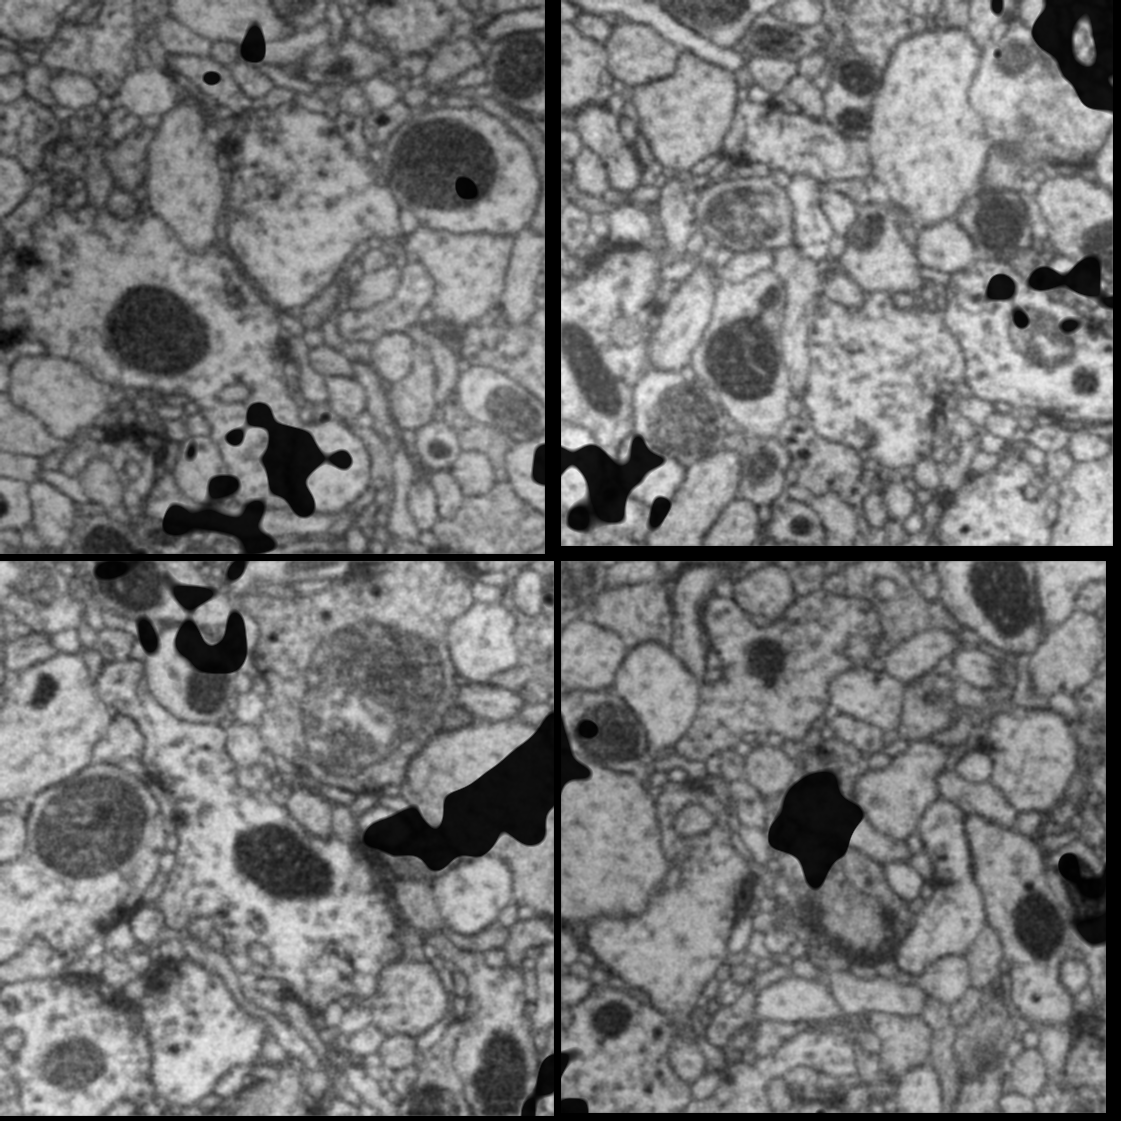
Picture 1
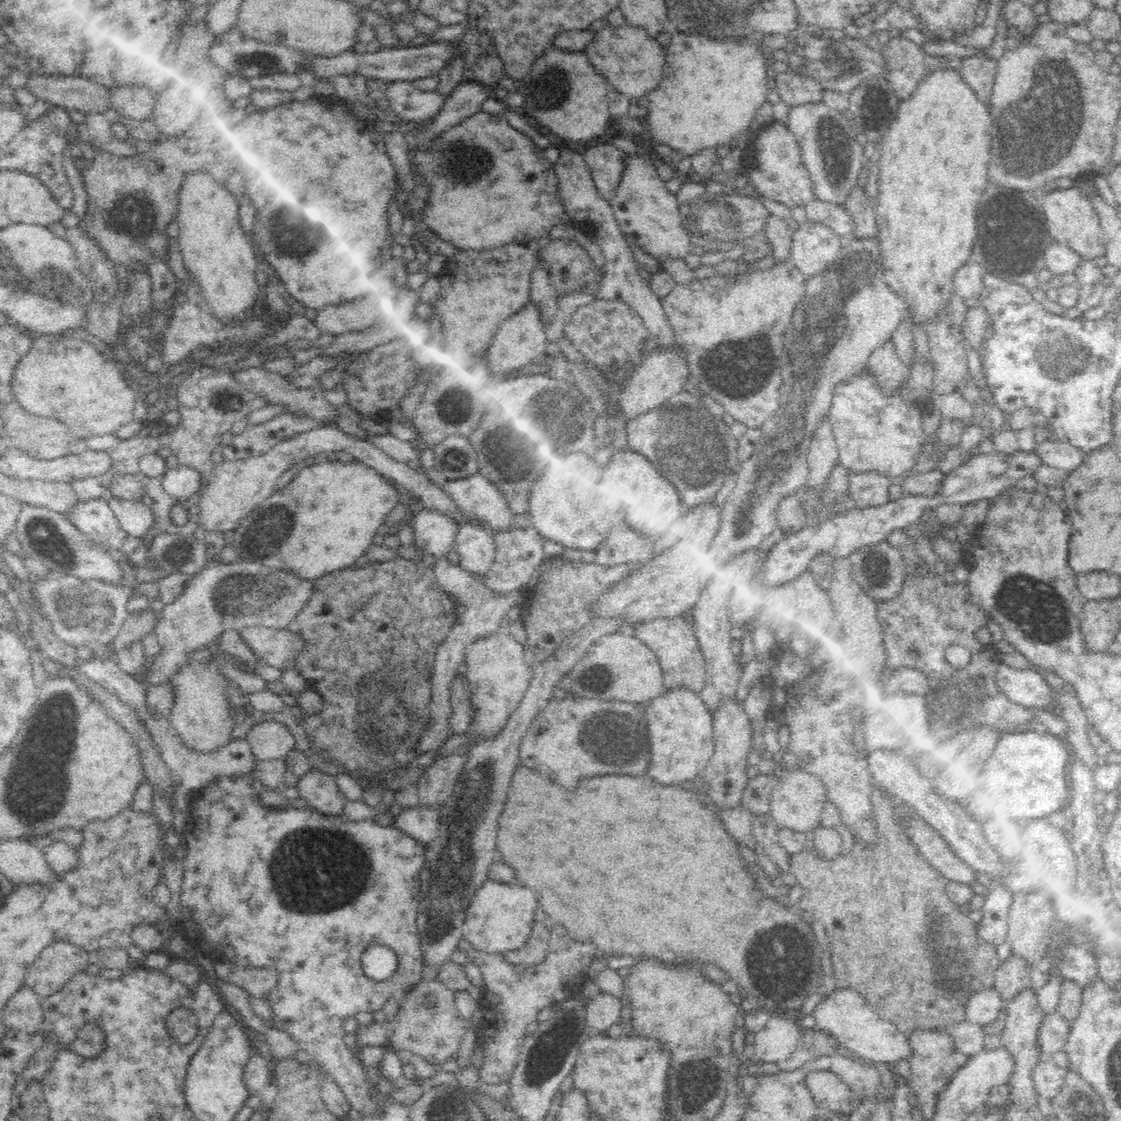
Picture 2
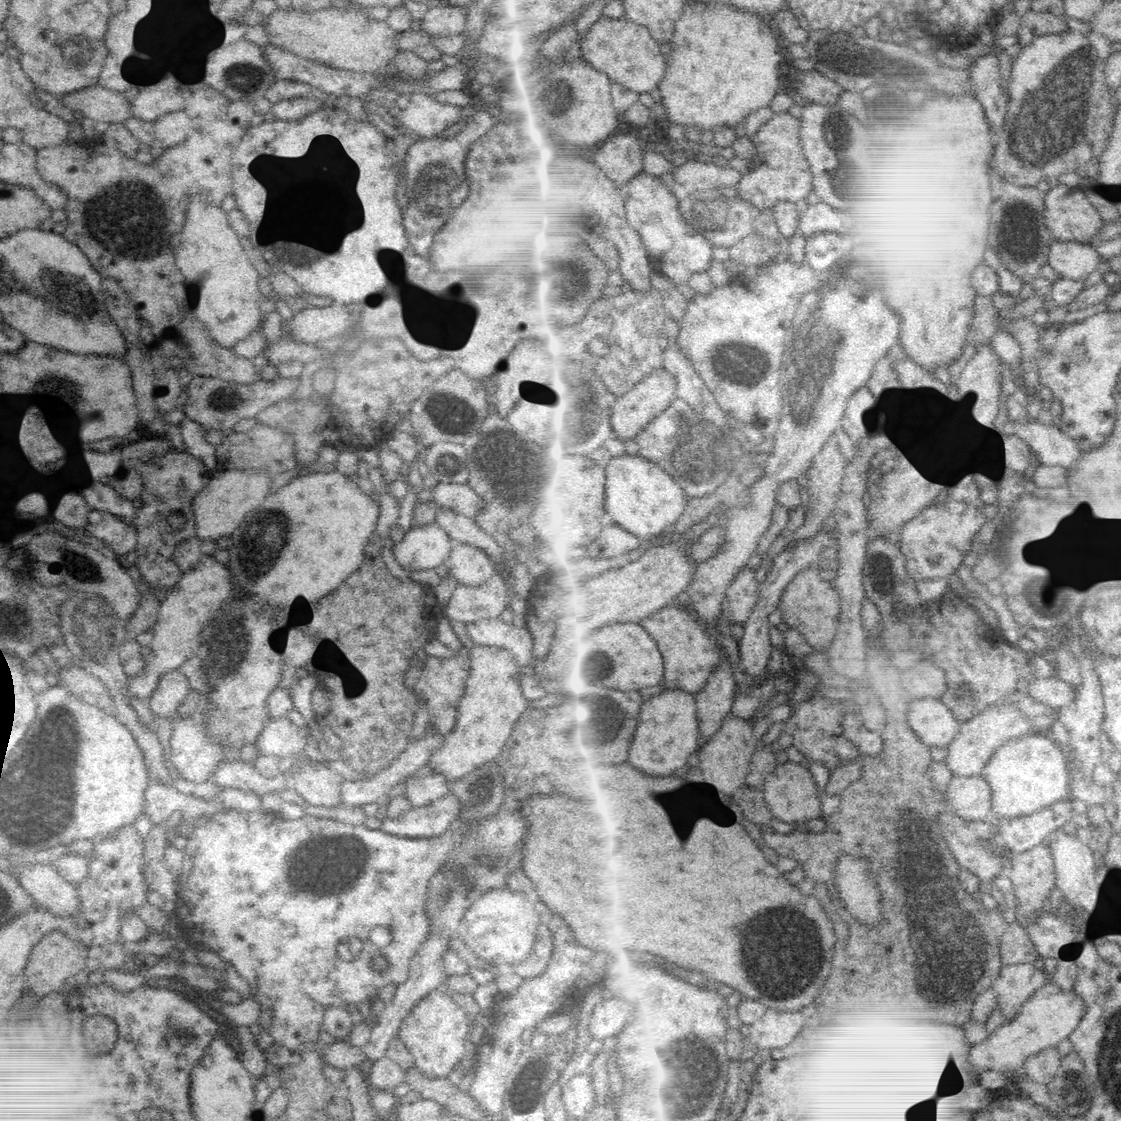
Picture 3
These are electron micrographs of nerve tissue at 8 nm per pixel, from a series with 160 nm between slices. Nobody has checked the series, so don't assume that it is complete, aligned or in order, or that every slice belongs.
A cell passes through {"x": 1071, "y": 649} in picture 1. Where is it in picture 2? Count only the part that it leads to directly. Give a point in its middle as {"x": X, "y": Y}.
{"x": 1103, "y": 618}

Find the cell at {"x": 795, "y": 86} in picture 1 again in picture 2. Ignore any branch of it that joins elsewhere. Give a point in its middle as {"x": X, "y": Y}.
{"x": 829, "y": 149}

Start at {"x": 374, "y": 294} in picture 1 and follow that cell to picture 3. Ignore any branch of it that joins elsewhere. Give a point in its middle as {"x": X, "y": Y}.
{"x": 316, "y": 324}

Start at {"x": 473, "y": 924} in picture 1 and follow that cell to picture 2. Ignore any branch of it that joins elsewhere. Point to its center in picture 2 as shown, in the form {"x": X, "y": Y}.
{"x": 503, "y": 915}

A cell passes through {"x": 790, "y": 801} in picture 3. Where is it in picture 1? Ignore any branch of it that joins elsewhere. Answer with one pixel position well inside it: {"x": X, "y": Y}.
{"x": 769, "y": 770}

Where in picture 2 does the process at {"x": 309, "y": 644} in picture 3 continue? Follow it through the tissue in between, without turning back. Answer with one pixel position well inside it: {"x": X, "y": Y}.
{"x": 280, "y": 648}

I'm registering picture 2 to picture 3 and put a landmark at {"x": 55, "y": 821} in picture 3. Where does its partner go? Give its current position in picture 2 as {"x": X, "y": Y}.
{"x": 60, "y": 818}

